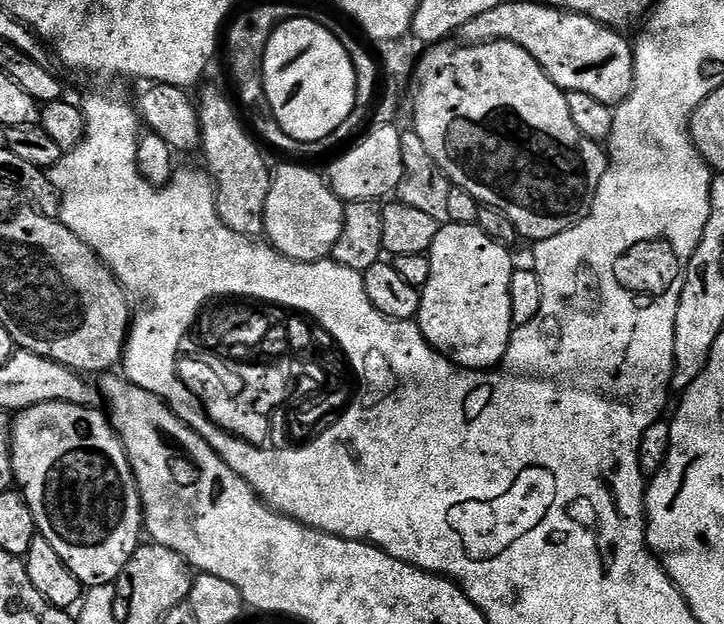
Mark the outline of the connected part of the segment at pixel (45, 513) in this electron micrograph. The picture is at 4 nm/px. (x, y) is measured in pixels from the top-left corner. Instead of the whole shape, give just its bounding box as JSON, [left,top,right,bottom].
[12,402,144,588]

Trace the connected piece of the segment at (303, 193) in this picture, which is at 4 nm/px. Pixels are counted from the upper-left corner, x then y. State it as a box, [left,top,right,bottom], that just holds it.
[264,162,345,264]

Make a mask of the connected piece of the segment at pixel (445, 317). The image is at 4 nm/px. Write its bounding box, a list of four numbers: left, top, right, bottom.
[418,223,514,370]

